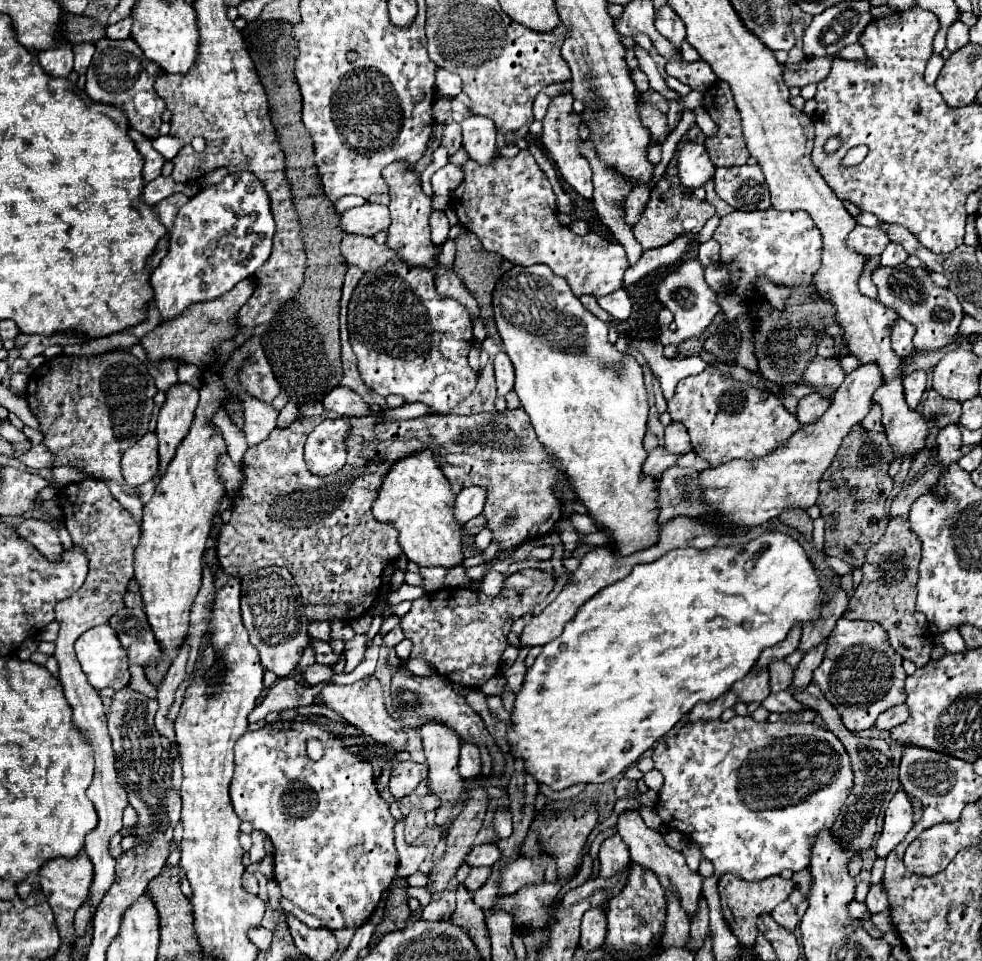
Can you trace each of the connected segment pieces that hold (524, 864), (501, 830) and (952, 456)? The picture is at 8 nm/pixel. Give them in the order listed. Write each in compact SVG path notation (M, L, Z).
M521 856L517 862L501 870L501 892L513 894L525 884L543 882L543 870L545 870L543 866L535 866L529 858Z
M501 806L501 808L497 808L495 810L495 814L493 814L493 830L495 830L495 834L499 836L499 838L507 838L507 836L511 836L511 814L509 814L509 808L505 808L505 806Z
M947 424L937 434L937 448L939 448L939 460L947 466L951 462L957 462L963 454L959 450L961 446L961 432L957 424Z

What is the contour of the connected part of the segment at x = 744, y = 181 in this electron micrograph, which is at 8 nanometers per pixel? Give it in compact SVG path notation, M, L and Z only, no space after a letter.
M745 164L735 168L717 168L713 182L717 196L735 210L755 212L771 206L769 188L759 166Z

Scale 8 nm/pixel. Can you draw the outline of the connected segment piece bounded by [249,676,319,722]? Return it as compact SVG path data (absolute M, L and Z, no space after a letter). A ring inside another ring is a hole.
M291 676L279 678L271 688L267 688L263 702L259 702L253 708L249 722L259 722L269 712L281 712L281 710L295 708L295 706L309 706L309 704L313 704L317 692L319 692L319 688L309 686L305 682L297 682Z

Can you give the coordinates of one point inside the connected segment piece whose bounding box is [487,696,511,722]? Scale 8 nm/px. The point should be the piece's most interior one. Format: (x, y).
(495, 706)

